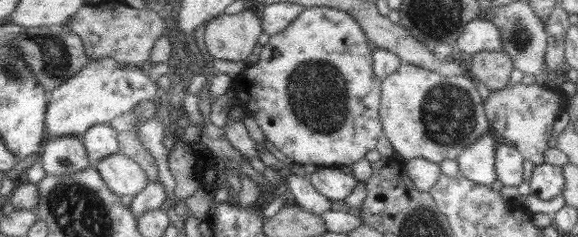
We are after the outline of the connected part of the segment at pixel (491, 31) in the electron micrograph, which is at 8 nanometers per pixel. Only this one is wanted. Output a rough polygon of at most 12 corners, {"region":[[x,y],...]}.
{"region":[[478,17],[466,24],[459,54],[501,50],[498,28]]}

